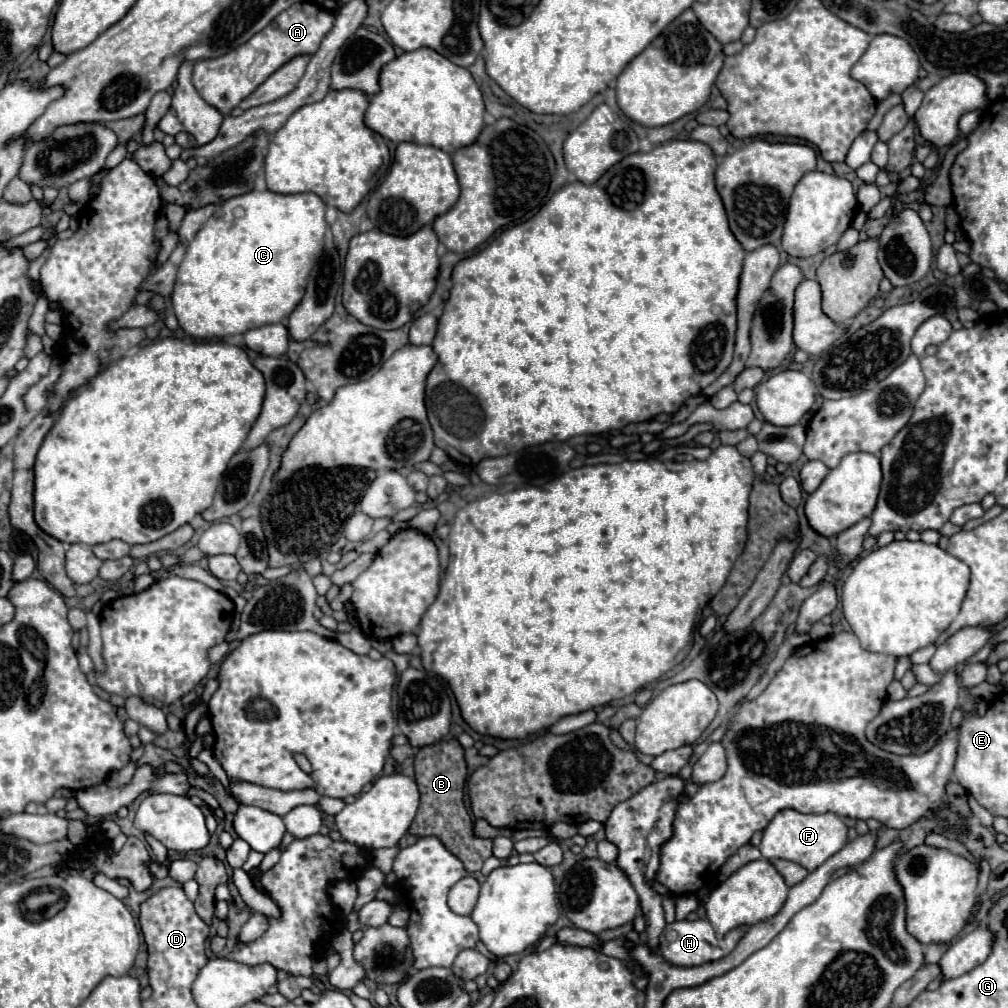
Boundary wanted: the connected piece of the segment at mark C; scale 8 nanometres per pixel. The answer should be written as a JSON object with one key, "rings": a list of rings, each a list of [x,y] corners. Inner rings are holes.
{"rings":[[[265,190],[225,200],[189,242],[179,266],[171,296],[179,326],[195,338],[213,338],[287,320],[305,294],[307,276],[323,248],[325,228],[325,202],[313,192],[275,194]]]}

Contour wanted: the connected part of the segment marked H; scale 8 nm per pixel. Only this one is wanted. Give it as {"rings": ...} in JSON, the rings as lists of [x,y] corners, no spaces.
{"rings":[[[679,920],[679,922],[665,926],[661,940],[659,940],[659,950],[661,950],[661,956],[673,966],[683,966],[683,968],[701,966],[705,962],[715,962],[715,960],[727,956],[729,952],[733,952],[733,948],[737,946],[737,940],[741,940],[745,930],[747,930],[745,926],[735,928],[719,940],[713,932],[713,926],[707,920],[693,920],[693,922],[691,920]]]}

